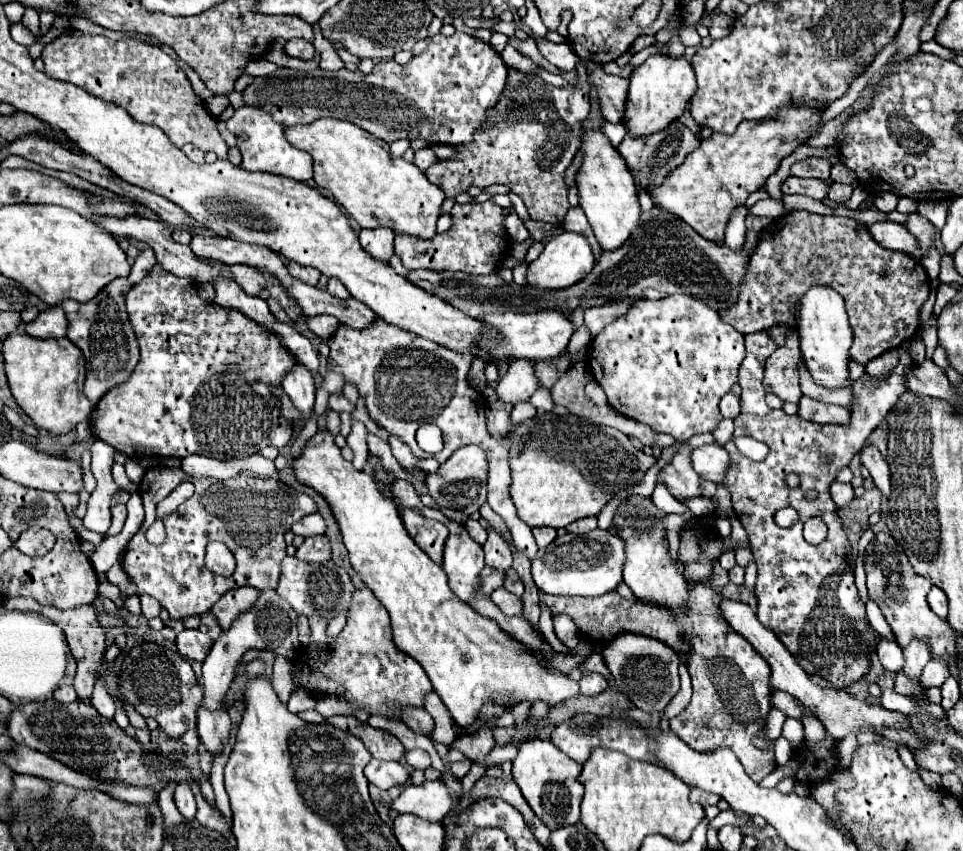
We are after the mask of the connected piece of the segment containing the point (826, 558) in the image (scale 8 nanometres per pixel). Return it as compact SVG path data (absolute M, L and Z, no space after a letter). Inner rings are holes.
M930 289L930 297L920 309L920 327L916 335L896 349L900 353L900 363L884 379L870 379L870 375L864 375L852 383L856 401L850 409L852 419L844 427L820 427L816 423L800 419L798 415L786 415L782 409L768 407L762 377L764 363L776 349L776 343L768 337L766 331L746 335L746 357L738 369L738 383L742 387L742 411L734 419L734 437L748 435L756 441L762 441L768 445L770 453L764 461L756 463L744 457L736 449L734 441L728 441L724 449L730 455L730 467L726 471L724 485L732 493L734 511L742 527L746 529L750 547L756 555L756 615L764 627L770 627L776 633L776 637L784 643L784 647L804 667L806 673L818 675L838 689L852 685L868 671L870 663L866 655L874 633L868 627L864 603L860 601L854 585L854 575L844 561L850 545L844 527L838 521L838 511L828 487L836 479L838 467L850 465L852 457L864 447L868 435L892 411L900 395L908 391L906 375L914 367L908 345L922 339L922 325L932 317L934 301L936 291ZM788 473L800 475L798 489L786 487L784 477ZM808 489L818 491L818 499L812 503L804 499L804 493ZM782 507L794 507L800 515L798 523L790 529L778 527L772 519L774 513ZM810 517L818 517L828 525L828 537L820 545L810 545L802 537L802 525Z

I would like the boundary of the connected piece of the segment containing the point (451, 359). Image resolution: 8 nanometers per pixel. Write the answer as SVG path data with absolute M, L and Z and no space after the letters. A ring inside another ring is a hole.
M376 319L372 327L364 331L354 331L352 327L340 325L334 337L330 337L326 343L330 347L330 359L334 363L334 369L342 373L346 381L352 381L354 385L358 385L358 391L366 401L368 415L376 423L380 423L388 433L398 435L412 449L416 457L420 459L434 457L438 463L444 463L456 449L472 443L492 451L488 505L504 519L518 551L524 553L530 561L536 559L538 547L536 547L534 535L528 525L518 521L516 507L508 497L510 435L500 435L500 437L490 435L486 427L484 399L468 383L468 371L474 357L456 353L448 347L444 349L438 343L432 343L396 325L384 323L384 319ZM426 421L438 425L444 433L444 449L436 455L424 453L414 439L418 427Z

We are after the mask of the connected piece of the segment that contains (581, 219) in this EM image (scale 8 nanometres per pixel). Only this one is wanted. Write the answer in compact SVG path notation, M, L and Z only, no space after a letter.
M580 205L568 209L562 227L564 227L566 231L578 231L578 233L584 233L584 235L590 239L590 243L592 243L592 247L594 247L594 255L596 255L596 259L598 259L598 255L602 253L602 249L600 249L598 241L594 239L594 233L592 233L592 229L590 229L590 225L588 225L588 221L586 221L586 215L584 215L584 211L582 211Z

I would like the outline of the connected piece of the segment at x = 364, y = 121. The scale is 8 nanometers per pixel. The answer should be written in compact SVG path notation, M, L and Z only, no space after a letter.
M442 33L434 35L428 47L412 57L406 65L398 65L394 59L378 61L374 71L364 75L360 71L348 73L346 69L328 73L328 71L310 71L310 73L278 73L266 77L254 77L254 81L242 91L244 105L262 107L276 123L296 125L296 123L310 123L318 117L334 117L356 123L358 127L370 131L378 139L392 143L398 139L422 139L428 145L462 145L472 143L472 135L478 131L480 123L484 123L484 115L492 109L508 81L508 67L504 65L502 57L484 41L466 35L454 33L446 37Z

